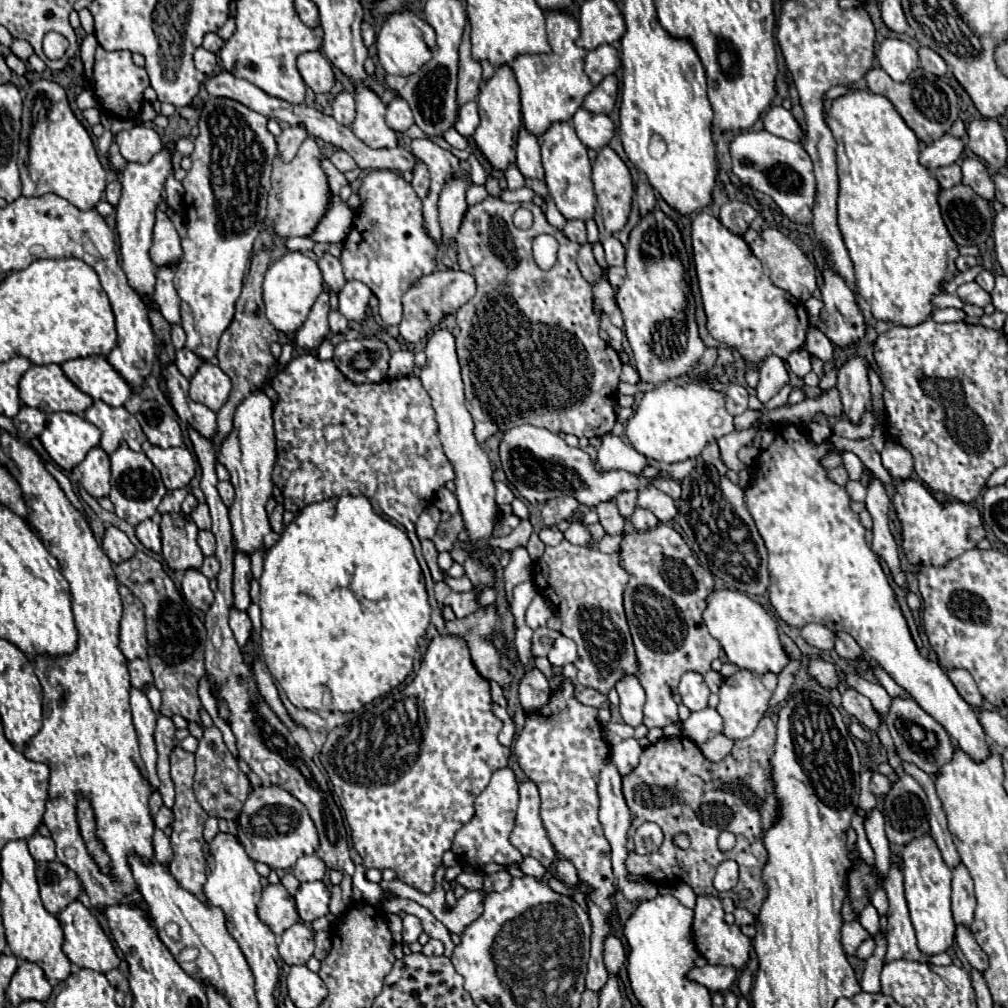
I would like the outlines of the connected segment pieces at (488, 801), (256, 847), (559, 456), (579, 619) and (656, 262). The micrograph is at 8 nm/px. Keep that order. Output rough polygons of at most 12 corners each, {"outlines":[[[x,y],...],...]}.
{"outlines":[[[493,773],[451,851],[469,867],[523,861],[511,845],[519,783]],[[255,787],[237,819],[253,861],[291,869],[319,847],[307,807]],[[535,425],[505,431],[509,483],[533,505],[597,507],[651,479],[597,471],[583,449]],[[569,541],[533,565],[577,643],[577,681],[605,695],[639,669],[619,553]],[[661,209],[629,235],[615,297],[641,381],[705,351],[681,233]]]}

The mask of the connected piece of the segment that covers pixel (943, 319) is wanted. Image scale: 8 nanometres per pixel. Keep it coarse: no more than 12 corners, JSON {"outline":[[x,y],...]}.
{"outline":[[933,309],[937,323],[963,321],[963,309]]}

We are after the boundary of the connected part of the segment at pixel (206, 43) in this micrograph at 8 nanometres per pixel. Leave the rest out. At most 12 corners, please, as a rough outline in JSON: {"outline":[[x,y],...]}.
{"outline":[[207,33],[203,47],[211,53],[219,53],[223,39],[217,33]]}

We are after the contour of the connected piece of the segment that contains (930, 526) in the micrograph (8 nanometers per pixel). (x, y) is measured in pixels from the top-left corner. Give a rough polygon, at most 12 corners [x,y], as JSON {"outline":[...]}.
{"outline":[[895,483],[903,551],[945,565],[985,537],[973,505]]}

